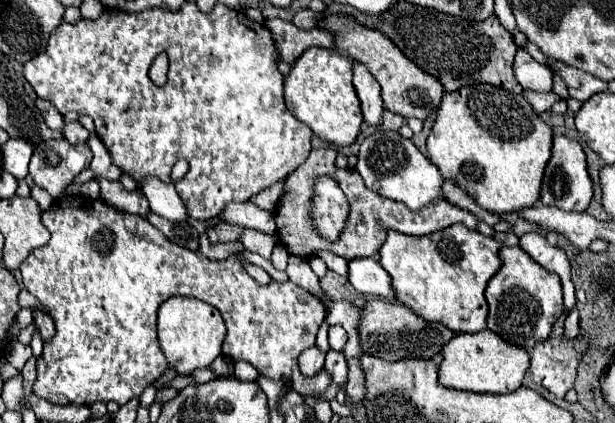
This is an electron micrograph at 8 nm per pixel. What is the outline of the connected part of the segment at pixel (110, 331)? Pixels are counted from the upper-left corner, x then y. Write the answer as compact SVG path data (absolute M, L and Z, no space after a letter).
M79 197L57 199L51 209L41 215L43 225L51 233L49 243L31 251L21 265L25 289L41 301L55 321L55 337L45 341L43 353L37 357L33 395L47 399L53 405L77 407L89 407L97 401L125 405L131 397L139 397L167 369L167 359L157 343L157 309L173 295L195 297L221 311L227 325L223 355L231 361L247 361L269 379L289 381L289 385L305 397L321 397L325 393L331 385L331 375L321 369L317 375L307 377L301 373L297 361L305 349L315 345L317 329L325 319L325 305L315 299L315 295L291 281L271 281L261 287L233 255L223 261L211 261L203 253L167 241L157 227L139 215L123 211L101 213L97 205L99 201L81 203Z

